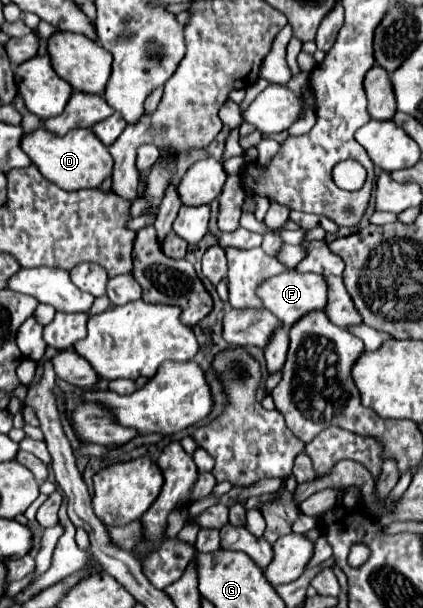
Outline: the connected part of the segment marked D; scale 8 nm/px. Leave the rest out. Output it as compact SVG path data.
M37 128L21 138L21 150L31 158L31 162L39 168L39 172L53 184L63 190L81 190L101 186L101 182L113 170L113 158L109 150L93 136L91 130L77 128L67 132L65 136L57 136L45 128Z

